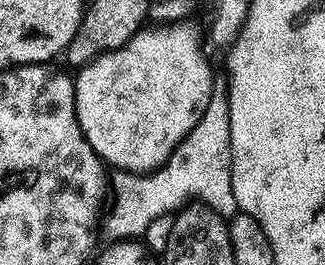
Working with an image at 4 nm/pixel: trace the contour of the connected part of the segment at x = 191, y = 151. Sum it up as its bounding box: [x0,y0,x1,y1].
[102,78,238,242]

